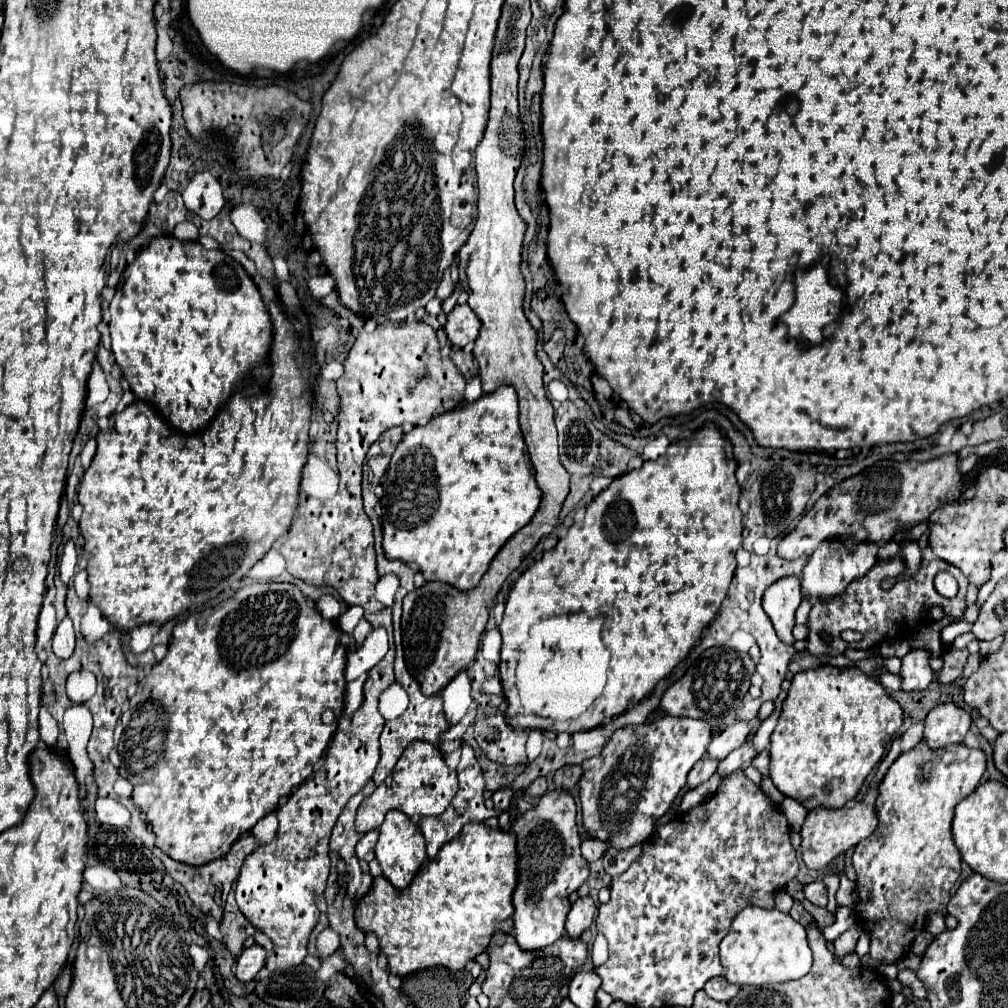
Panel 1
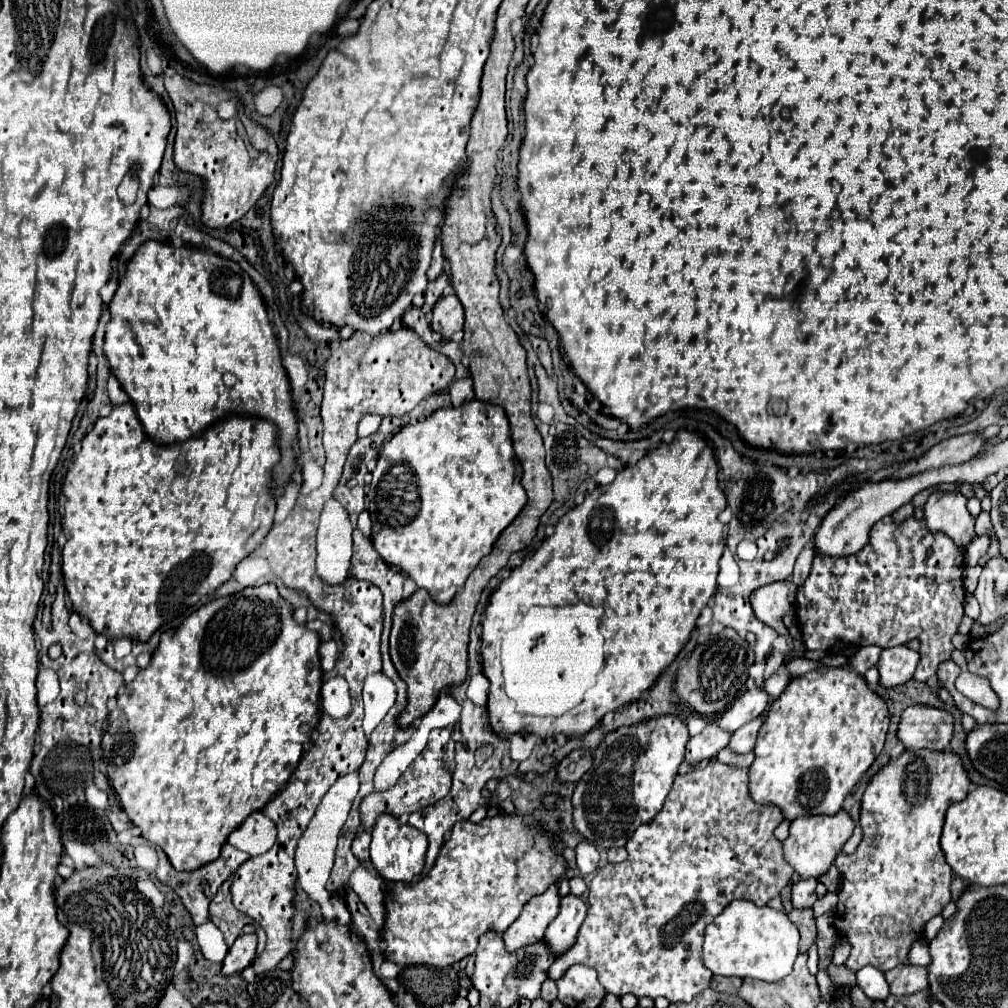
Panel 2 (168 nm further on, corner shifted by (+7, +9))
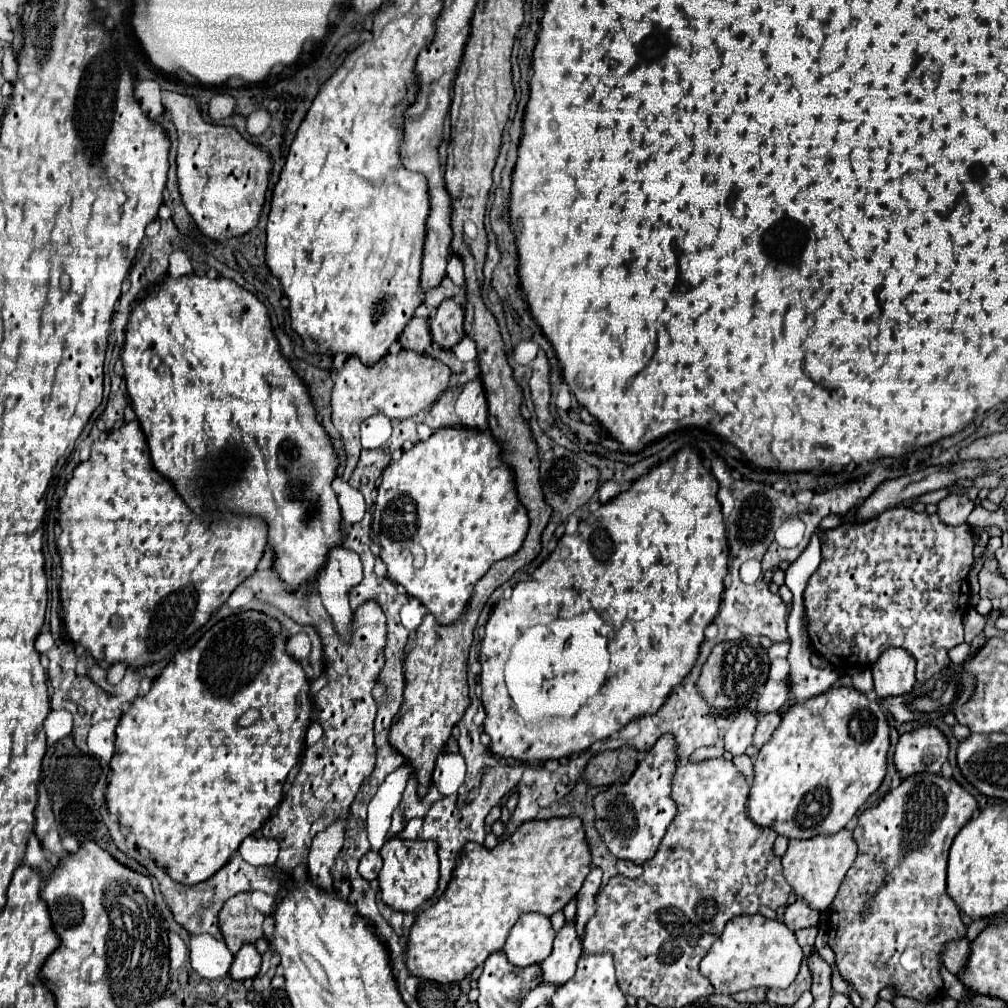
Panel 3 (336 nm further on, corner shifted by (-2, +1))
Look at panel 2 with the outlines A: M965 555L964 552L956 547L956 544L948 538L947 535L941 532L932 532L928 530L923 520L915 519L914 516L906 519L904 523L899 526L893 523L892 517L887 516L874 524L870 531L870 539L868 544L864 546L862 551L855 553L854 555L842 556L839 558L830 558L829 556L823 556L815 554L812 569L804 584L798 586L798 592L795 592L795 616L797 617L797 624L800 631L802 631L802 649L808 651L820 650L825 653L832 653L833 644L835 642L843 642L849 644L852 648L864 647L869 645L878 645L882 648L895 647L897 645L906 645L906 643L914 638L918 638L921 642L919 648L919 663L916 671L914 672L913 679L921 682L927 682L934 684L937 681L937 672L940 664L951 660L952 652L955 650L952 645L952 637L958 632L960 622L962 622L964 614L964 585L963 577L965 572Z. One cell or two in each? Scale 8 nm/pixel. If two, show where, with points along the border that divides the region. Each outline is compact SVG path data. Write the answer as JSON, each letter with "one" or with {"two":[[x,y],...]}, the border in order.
{"A":"one"}

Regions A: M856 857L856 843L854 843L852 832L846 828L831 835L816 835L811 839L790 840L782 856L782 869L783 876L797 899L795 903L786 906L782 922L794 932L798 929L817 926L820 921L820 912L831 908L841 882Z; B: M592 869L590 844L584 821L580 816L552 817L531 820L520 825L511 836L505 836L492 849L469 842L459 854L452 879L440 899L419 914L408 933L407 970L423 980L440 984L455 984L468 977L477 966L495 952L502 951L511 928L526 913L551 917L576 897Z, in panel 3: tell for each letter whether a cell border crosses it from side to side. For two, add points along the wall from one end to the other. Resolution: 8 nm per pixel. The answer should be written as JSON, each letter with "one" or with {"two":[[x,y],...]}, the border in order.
{"A":{"two":[[797,898],[802,898],[819,912]]},"B":"one"}

